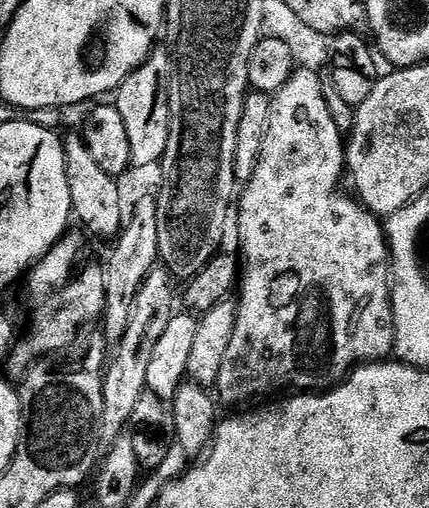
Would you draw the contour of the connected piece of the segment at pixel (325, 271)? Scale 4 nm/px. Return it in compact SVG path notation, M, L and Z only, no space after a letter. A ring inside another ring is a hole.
M308 179L308 187L304 187L304 183L302 183L302 189L298 189L298 191L302 191L302 193L308 193L308 195L284 195L286 199L282 201L282 195L280 197L276 197L276 201L272 199L272 201L266 201L266 207L260 207L260 209L266 209L266 211L252 211L250 213L250 221L246 221L244 225L236 225L236 237L239 237L242 240L242 255L240 254L241 260L246 260L246 267L244 263L244 268L240 273L240 289L242 287L242 303L239 302L237 308L237 320L235 325L235 331L232 335L232 341L230 346L228 346L228 351L226 358L224 359L223 366L220 367L220 371L218 372L218 379L216 382L216 389L218 389L218 393L222 396L222 401L226 405L242 405L238 407L246 407L249 401L254 401L257 397L266 397L269 393L274 393L277 389L290 389L286 391L329 391L334 388L335 385L342 384L343 381L346 380L347 377L350 376L351 372L363 363L377 363L383 359L389 358L391 354L395 352L395 330L394 330L394 315L393 315L393 307L391 305L391 284L392 284L392 270L391 270L391 254L390 247L387 244L386 230L384 228L383 222L379 220L375 214L371 213L369 209L366 208L365 205L362 204L361 201L355 199L353 196L345 197L346 193L339 191L336 195L328 195L328 189L330 189L330 185L326 185L326 183L322 183L324 179Z

